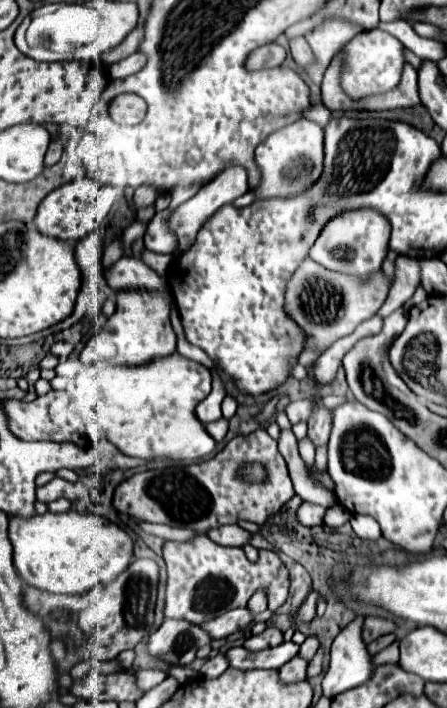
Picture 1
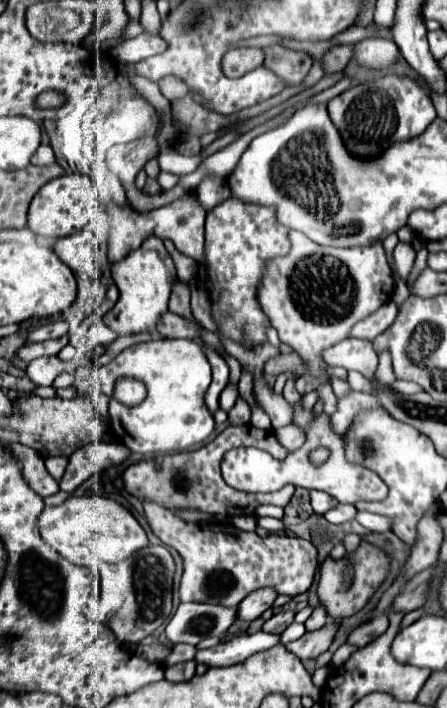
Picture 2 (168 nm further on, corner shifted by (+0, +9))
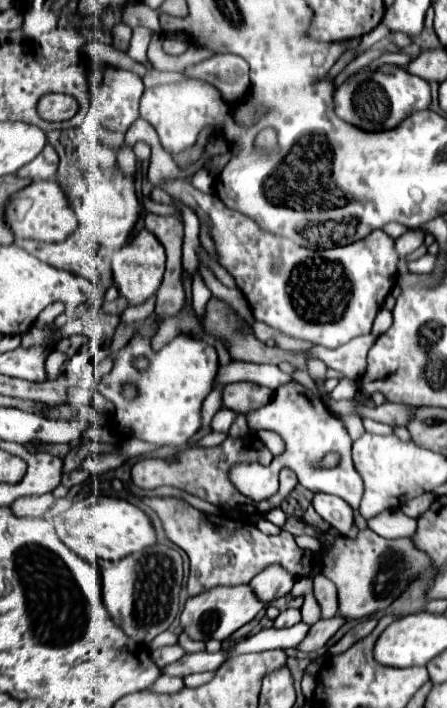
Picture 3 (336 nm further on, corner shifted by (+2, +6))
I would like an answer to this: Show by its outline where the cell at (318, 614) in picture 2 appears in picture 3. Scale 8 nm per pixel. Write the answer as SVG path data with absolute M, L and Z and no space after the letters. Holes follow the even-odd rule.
M316 576L314 578L314 596L322 608L320 618L332 618L338 612L338 602L336 602L336 586L326 578L326 576Z

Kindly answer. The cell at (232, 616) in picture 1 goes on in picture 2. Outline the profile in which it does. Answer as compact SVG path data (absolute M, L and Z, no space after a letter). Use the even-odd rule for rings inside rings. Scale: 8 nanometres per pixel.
M256 589L254 593L250 593L240 605L238 605L238 619L244 621L254 621L256 617L260 617L266 609L272 607L274 599L278 595L274 593L274 589Z

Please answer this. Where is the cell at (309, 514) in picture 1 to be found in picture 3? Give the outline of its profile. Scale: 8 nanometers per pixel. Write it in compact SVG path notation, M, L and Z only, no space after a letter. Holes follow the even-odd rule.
M314 494L312 506L330 526L340 530L342 536L346 536L354 524L354 511L342 498L332 494Z

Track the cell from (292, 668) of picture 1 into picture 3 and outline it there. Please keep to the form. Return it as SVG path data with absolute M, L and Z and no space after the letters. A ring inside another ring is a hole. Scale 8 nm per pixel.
M334 616L332 620L318 620L316 624L310 626L310 632L306 634L306 638L296 646L296 650L300 652L314 652L320 650L328 644L328 640L340 630L340 626L346 620L342 616Z

